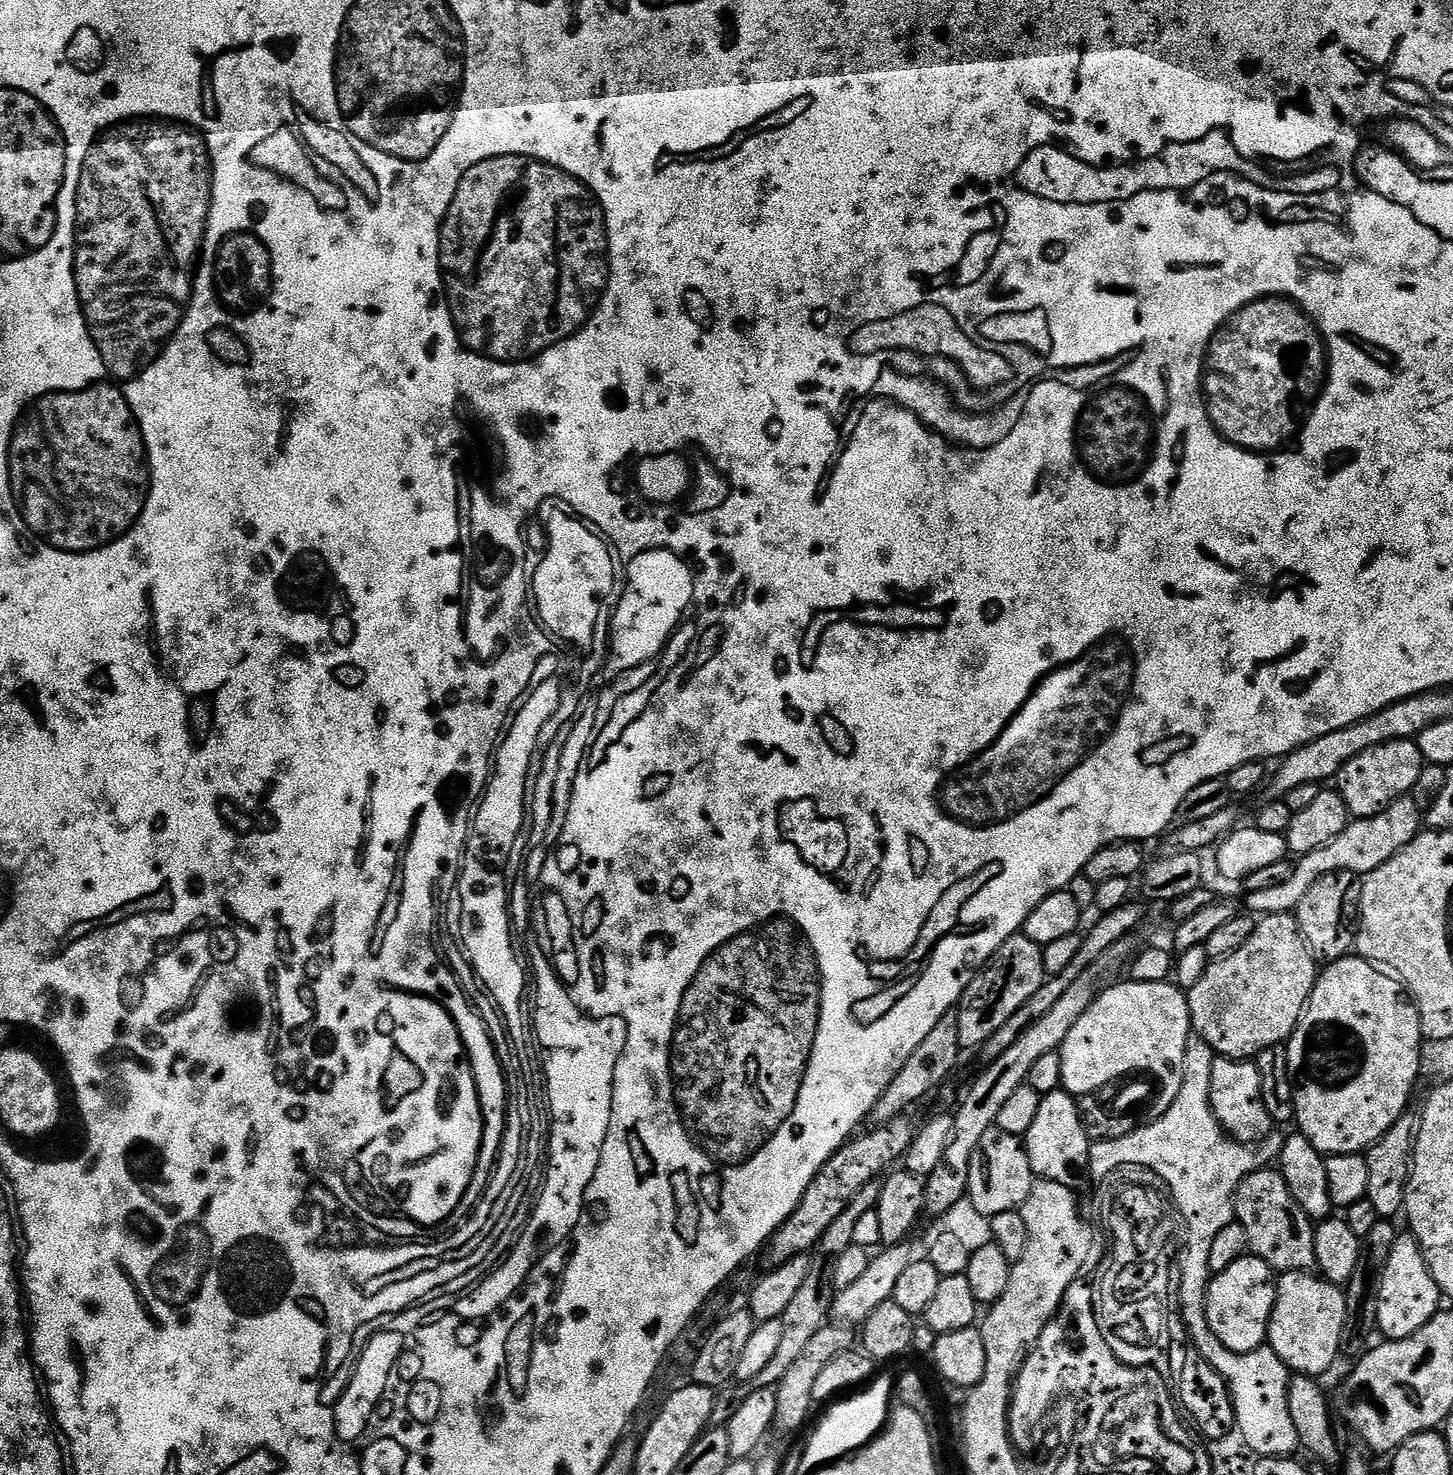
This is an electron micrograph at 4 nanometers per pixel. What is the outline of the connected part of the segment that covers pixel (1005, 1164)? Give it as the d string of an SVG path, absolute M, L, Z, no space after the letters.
M993 1126L982 1134L974 1154L970 1158L970 1178L968 1179L967 1203L972 1203L972 1208L980 1216L991 1218L1003 1212L1014 1212L1024 1207L1026 1198L1030 1194L1034 1183L1032 1167L1028 1152L1024 1149L1024 1141L1021 1137L1002 1130L999 1126Z

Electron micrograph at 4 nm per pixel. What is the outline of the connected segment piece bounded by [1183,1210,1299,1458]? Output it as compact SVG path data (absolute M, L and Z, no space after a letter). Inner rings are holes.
M1197 1210L1190 1212L1189 1225L1194 1228L1197 1250L1190 1258L1185 1259L1184 1269L1184 1313L1192 1326L1192 1333L1201 1352L1212 1360L1216 1375L1228 1384L1230 1393L1236 1397L1238 1426L1250 1448L1250 1452L1260 1458L1284 1458L1293 1455L1299 1447L1292 1417L1289 1410L1289 1386L1291 1375L1285 1364L1272 1348L1263 1347L1254 1352L1232 1352L1210 1330L1208 1319L1204 1313L1204 1293L1208 1291L1210 1273L1208 1259L1210 1246L1214 1246L1214 1238L1218 1230L1222 1230L1230 1222L1220 1210Z

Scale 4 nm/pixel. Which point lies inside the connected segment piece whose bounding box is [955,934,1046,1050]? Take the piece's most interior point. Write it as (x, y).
(1015, 973)

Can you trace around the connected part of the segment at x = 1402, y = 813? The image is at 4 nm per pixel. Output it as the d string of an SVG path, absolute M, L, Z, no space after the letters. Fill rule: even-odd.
M1411 794L1399 796L1383 810L1375 814L1364 814L1361 820L1353 819L1346 826L1346 830L1342 830L1342 834L1334 838L1334 842L1326 842L1326 846L1310 850L1310 854L1299 857L1286 882L1281 882L1279 886L1270 886L1270 890L1247 893L1247 911L1252 914L1291 913L1300 905L1302 898L1310 894L1310 886L1314 886L1314 882L1318 882L1326 874L1354 872L1363 878L1369 872L1378 870L1378 866L1390 862L1390 858L1394 858L1394 854L1398 854L1412 839L1419 836L1421 831L1422 809L1414 802Z

